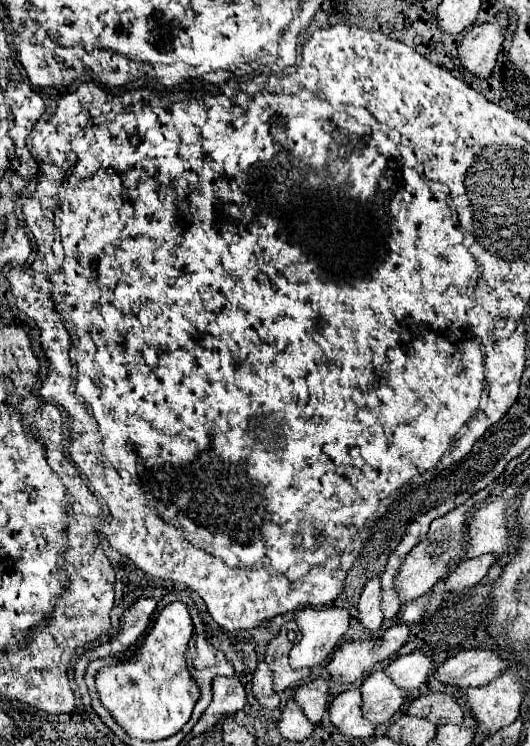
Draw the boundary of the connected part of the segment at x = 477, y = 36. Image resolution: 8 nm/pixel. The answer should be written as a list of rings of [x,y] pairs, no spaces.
[[[500,12],[492,20],[478,24],[466,32],[464,40],[458,46],[458,54],[462,58],[464,68],[478,76],[490,76],[498,52],[502,50],[508,22],[508,12]]]

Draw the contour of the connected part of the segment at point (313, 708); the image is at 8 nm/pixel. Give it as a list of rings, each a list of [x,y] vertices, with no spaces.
[[[316,678],[316,680],[312,680],[308,684],[302,684],[300,688],[296,688],[294,690],[294,700],[298,702],[298,706],[302,708],[302,712],[306,714],[306,718],[312,724],[318,724],[322,720],[322,714],[326,712],[328,694],[330,694],[328,680]]]

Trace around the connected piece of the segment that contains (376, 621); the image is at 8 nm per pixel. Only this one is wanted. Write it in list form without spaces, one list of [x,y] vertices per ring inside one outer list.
[[[374,576],[366,582],[360,604],[358,604],[358,618],[360,622],[370,630],[378,630],[384,622],[384,612],[382,612],[382,588],[380,588],[380,576]]]

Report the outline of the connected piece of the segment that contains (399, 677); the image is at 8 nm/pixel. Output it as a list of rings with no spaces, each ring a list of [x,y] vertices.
[[[412,652],[412,654],[406,654],[406,656],[398,656],[384,672],[404,690],[412,692],[414,688],[420,688],[430,672],[434,668],[434,660],[424,654],[424,652]]]

